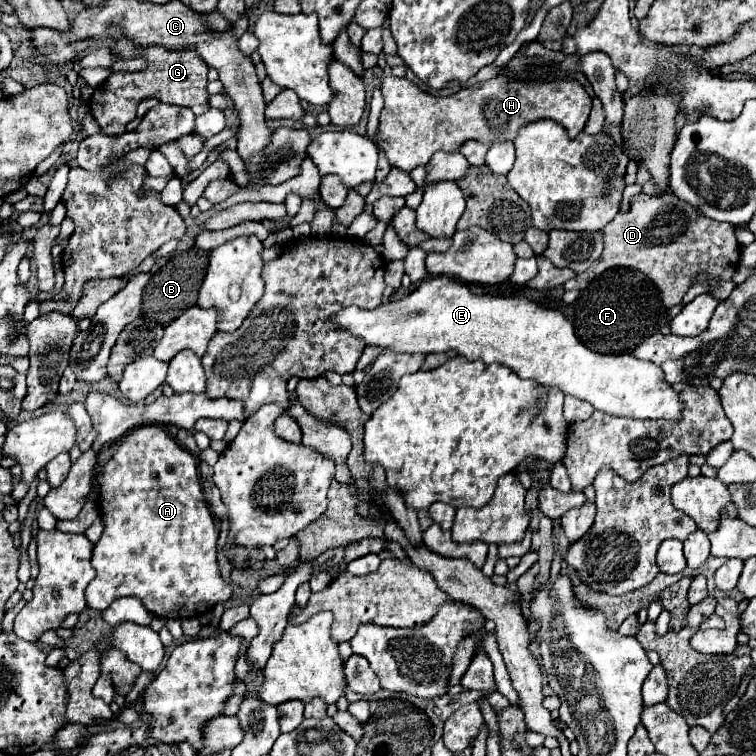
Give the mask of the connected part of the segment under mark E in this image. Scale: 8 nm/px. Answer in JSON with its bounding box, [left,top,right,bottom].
[330,277,684,419]

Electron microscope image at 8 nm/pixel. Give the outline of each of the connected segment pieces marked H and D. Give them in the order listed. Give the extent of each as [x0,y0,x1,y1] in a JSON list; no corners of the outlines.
[[376,73,592,171],[564,193,740,307]]

